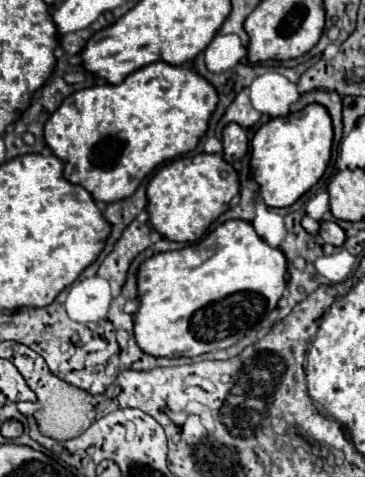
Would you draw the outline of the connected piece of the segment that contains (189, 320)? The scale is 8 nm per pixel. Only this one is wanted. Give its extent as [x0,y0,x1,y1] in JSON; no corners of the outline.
[135,219,287,357]

